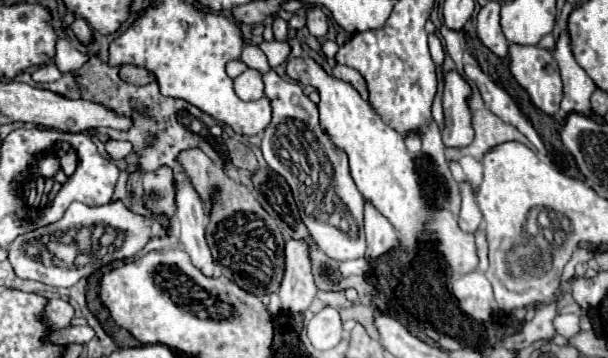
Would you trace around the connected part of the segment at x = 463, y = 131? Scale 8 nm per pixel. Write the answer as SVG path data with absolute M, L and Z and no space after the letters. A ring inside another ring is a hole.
M456 69L446 71L444 81L446 87L444 87L442 105L446 115L446 127L442 131L442 139L448 147L470 145L474 139L472 109L470 109L472 89L464 79L464 75L460 75Z

